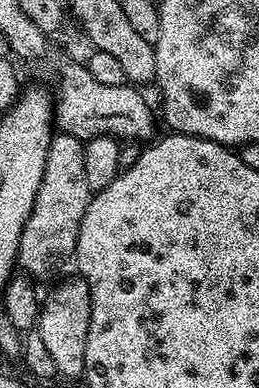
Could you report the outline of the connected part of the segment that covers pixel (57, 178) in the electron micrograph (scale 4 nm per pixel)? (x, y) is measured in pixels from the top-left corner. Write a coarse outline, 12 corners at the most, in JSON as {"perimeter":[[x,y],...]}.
{"perimeter":[[54,134],[17,267],[45,275],[77,250],[91,192],[85,143]]}

